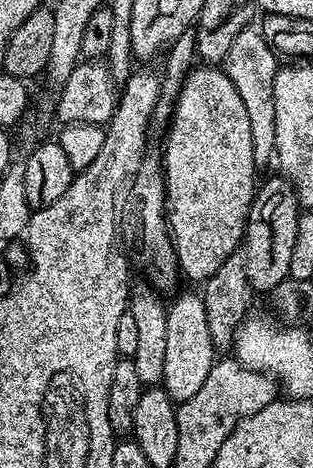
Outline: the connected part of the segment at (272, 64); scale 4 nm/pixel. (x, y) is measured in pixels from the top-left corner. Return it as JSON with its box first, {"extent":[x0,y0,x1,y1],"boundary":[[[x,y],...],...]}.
{"extent":[222,27,278,171],"boundary":[[[249,27],[236,36],[234,44],[222,63],[225,75],[234,83],[234,91],[246,106],[246,115],[250,118],[250,143],[254,143],[254,163],[257,170],[264,171],[268,164],[273,164],[276,155],[276,136],[274,135],[274,79],[278,68],[278,54],[270,43],[266,43],[263,32],[259,28]]]}

